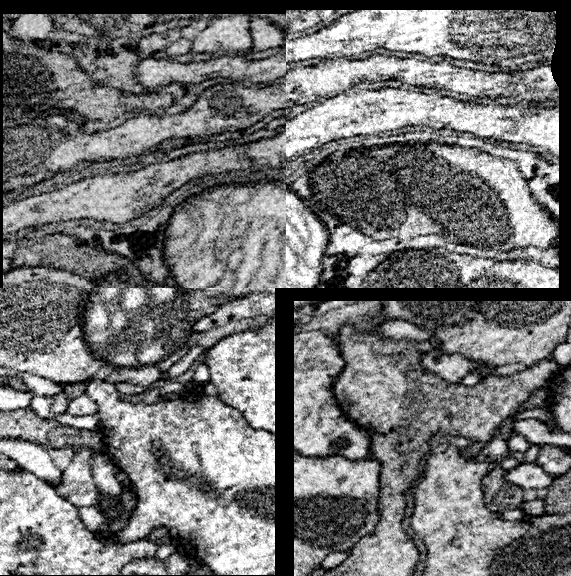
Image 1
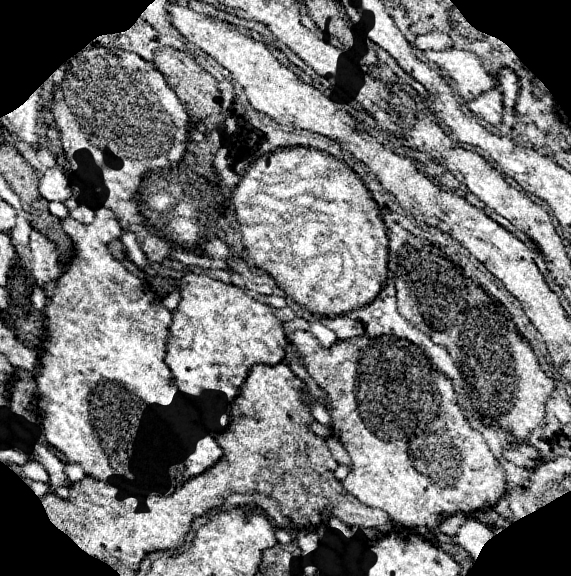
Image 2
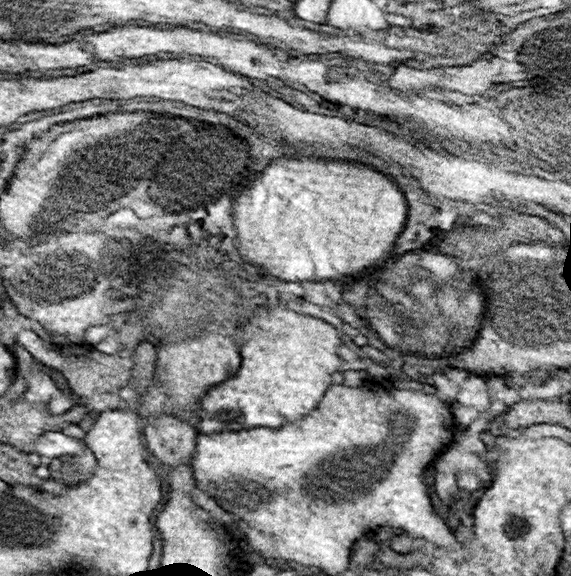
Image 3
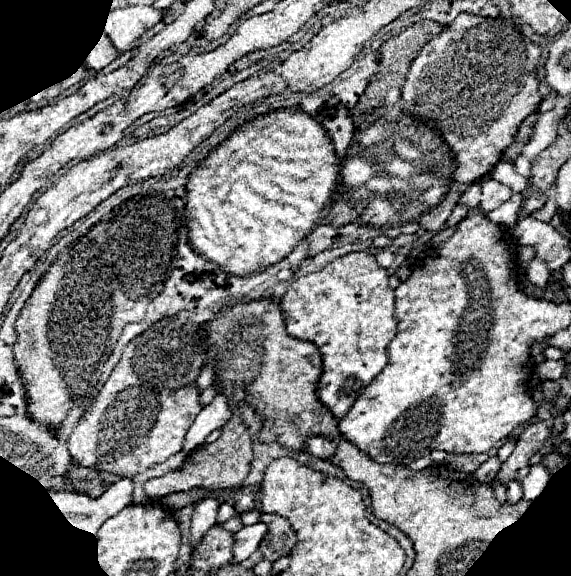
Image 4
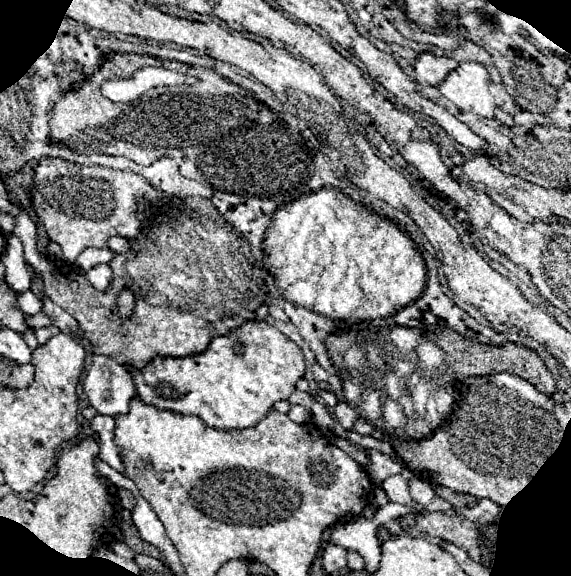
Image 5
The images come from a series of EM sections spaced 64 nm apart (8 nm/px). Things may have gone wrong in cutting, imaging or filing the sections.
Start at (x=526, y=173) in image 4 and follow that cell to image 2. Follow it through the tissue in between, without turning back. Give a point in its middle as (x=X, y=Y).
(x=53, y=185)

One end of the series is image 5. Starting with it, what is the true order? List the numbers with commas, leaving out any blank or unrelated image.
5, 3, 4, 1, 2

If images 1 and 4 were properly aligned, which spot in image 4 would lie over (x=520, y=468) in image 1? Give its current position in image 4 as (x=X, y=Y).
(x=244, y=533)

